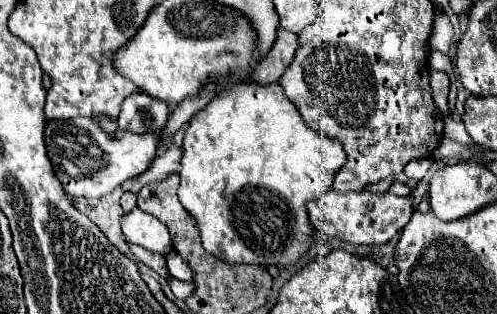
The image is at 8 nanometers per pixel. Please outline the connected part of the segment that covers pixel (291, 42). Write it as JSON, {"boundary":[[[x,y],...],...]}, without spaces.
{"boundary":[[[279,28],[277,40],[275,40],[271,52],[267,54],[267,58],[263,58],[259,62],[259,66],[251,74],[251,80],[255,80],[255,82],[277,82],[283,76],[283,72],[287,70],[287,66],[291,64],[297,46],[299,46],[297,34],[289,32],[285,28]]]}

